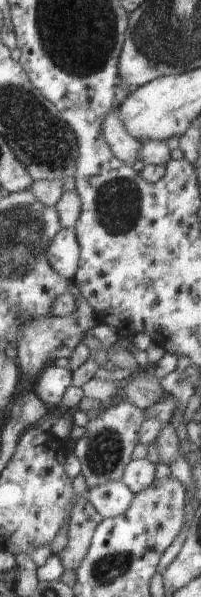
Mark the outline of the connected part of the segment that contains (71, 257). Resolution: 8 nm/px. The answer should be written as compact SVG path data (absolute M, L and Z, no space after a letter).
M60 228L45 251L52 269L72 281L78 269L80 246L73 228Z

